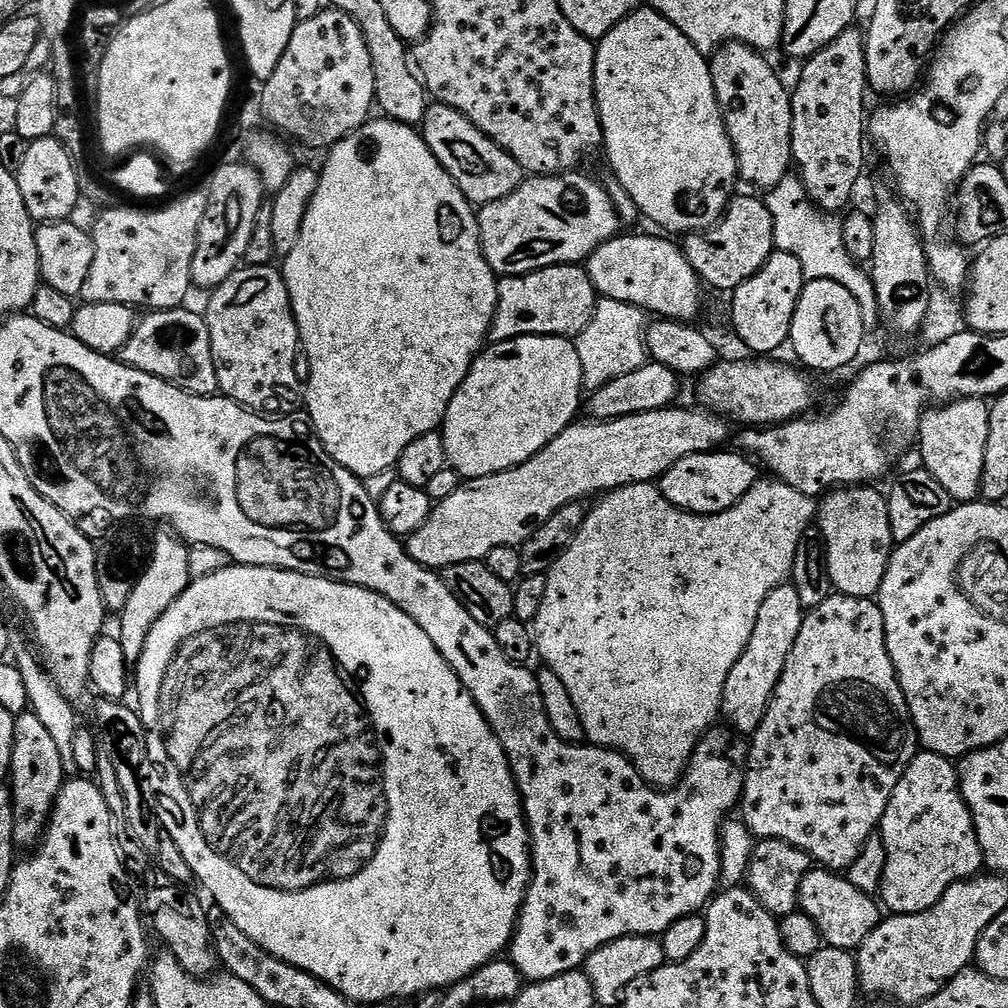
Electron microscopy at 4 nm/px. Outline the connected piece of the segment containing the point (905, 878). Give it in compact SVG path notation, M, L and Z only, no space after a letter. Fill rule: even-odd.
M917 751L915 758L906 766L898 786L894 786L894 794L890 794L878 835L884 839L886 846L886 870L878 896L883 907L897 916L930 910L940 901L942 894L946 894L951 884L975 876L985 867L972 815L960 793L957 765L949 757L940 756L937 752Z

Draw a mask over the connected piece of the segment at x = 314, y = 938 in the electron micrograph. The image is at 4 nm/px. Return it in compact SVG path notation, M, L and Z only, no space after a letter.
M236 564L218 570L218 574L210 574L206 578L198 578L189 583L188 588L154 622L154 630L150 630L150 638L146 638L146 646L142 650L140 660L134 666L134 696L140 699L138 711L140 721L144 724L146 743L148 746L148 764L156 767L152 780L160 787L160 792L149 791L146 804L160 819L160 828L178 842L178 850L182 850L182 858L190 862L193 877L213 896L215 907L221 908L231 918L234 926L253 940L262 950L266 950L274 958L294 966L298 970L316 976L324 984L330 985L335 992L352 1001L353 1005L372 1004L379 1006L384 1000L403 1000L419 996L422 992L447 990L459 980L465 980L469 974L476 972L483 964L497 959L500 952L509 947L516 934L516 925L520 919L520 907L524 904L524 895L528 893L528 883L532 880L532 849L528 834L528 822L524 818L524 805L520 803L520 792L516 788L516 779L512 777L512 768L508 764L508 756L502 750L502 742L492 732L488 719L474 702L474 698L464 689L464 683L458 674L442 658L438 646L426 638L426 630L414 622L394 602L379 596L356 584L339 584L337 580L329 580L326 576L307 576L301 572L285 572L283 568L258 568L255 564Z

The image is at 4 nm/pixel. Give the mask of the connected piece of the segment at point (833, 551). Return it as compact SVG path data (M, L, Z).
M872 486L838 488L823 497L818 504L818 532L828 552L828 573L833 589L839 595L867 600L875 597L882 586L882 578L888 569L888 560L894 551L894 541L888 517L888 502L883 491L875 492Z

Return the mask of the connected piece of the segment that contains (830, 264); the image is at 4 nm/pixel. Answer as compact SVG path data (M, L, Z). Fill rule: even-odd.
M789 174L782 182L778 182L767 193L766 203L774 218L774 238L776 247L786 254L794 254L798 262L802 262L805 281L829 280L838 282L838 286L846 286L850 294L858 302L858 310L862 310L862 326L865 333L872 334L881 327L878 294L874 290L874 282L867 271L846 251L842 242L842 223L835 215L825 214L817 207L808 195L799 175Z

